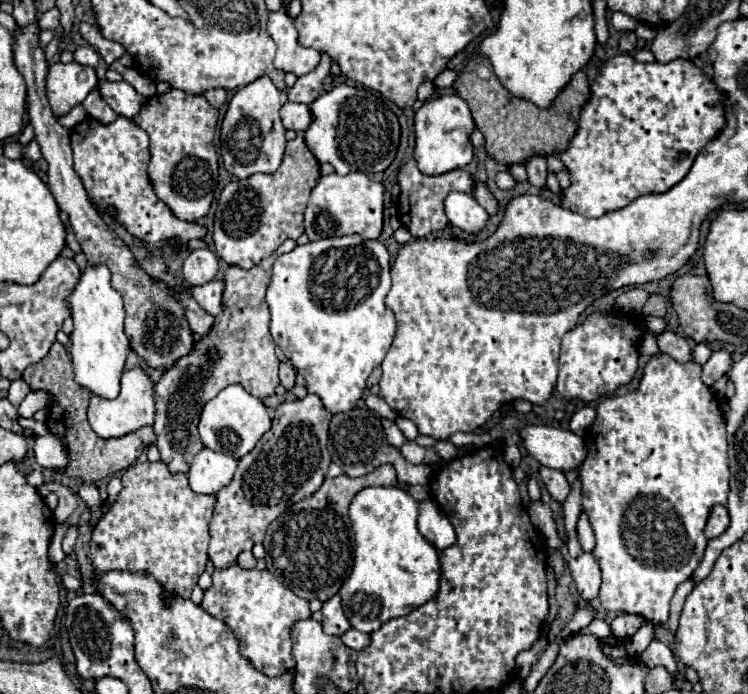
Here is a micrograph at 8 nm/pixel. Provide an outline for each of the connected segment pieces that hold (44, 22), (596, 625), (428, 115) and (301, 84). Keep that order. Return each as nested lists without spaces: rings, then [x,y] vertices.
[[[52,8],[38,16],[38,28],[40,30],[58,30],[60,28],[60,12],[58,8]]]
[[[594,618],[586,628],[580,628],[580,630],[576,630],[576,632],[572,632],[570,636],[574,636],[574,634],[594,634],[596,638],[606,638],[606,636],[612,636],[612,632],[610,632],[610,624],[608,622],[604,622],[602,618]]]
[[[442,94],[428,100],[414,116],[416,148],[414,158],[422,174],[438,176],[454,168],[464,168],[472,160],[472,142],[470,134],[474,130],[474,120],[468,110],[468,104],[458,94]]]
[[[324,54],[318,68],[306,76],[300,76],[296,84],[288,90],[288,100],[312,104],[324,92],[324,78],[328,74],[330,74],[330,56]]]

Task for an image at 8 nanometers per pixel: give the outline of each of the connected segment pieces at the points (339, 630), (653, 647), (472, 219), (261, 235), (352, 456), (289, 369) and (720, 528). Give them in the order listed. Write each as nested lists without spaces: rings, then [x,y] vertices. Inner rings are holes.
[[[334,596],[330,598],[324,606],[322,606],[322,614],[324,614],[324,620],[322,620],[322,628],[326,634],[332,634],[332,636],[342,636],[344,632],[348,632],[352,626],[346,618],[346,614],[342,612],[342,606],[340,606],[340,596]]]
[[[656,638],[650,642],[650,646],[646,648],[646,652],[642,652],[640,660],[642,660],[648,668],[664,666],[664,668],[668,668],[672,674],[678,674],[678,668],[676,668],[672,650],[670,650],[664,642],[660,642],[660,640],[656,640]]]
[[[452,192],[444,204],[450,224],[456,226],[458,230],[468,234],[478,234],[486,228],[490,216],[470,194]]]
[[[304,131],[287,142],[280,168],[272,174],[254,174],[224,186],[214,218],[214,246],[218,256],[240,268],[252,268],[270,256],[284,240],[304,234],[304,210],[312,188],[320,180],[320,164],[305,143]]]
[[[354,408],[344,414],[334,414],[330,420],[330,434],[328,434],[328,450],[332,454],[332,462],[338,464],[344,474],[358,478],[370,474],[382,464],[392,464],[398,472],[398,480],[402,484],[424,484],[430,480],[430,466],[428,464],[410,464],[398,448],[388,444],[386,434],[380,424],[380,416],[368,408]]]
[[[290,360],[282,362],[282,364],[280,364],[280,384],[282,384],[286,390],[292,390],[294,378],[296,378],[296,372],[294,372],[294,366],[290,364]]]
[[[714,506],[710,510],[710,518],[708,518],[708,524],[704,528],[704,534],[710,540],[714,536],[720,536],[728,526],[730,526],[730,516],[728,516],[726,506]]]

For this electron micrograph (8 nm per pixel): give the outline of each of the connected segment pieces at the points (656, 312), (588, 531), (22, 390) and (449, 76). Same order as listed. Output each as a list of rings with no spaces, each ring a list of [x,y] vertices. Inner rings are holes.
[[[650,294],[646,304],[644,304],[644,310],[642,314],[650,314],[650,316],[664,316],[666,314],[666,302],[662,296],[658,294]]]
[[[582,510],[580,516],[578,516],[576,532],[578,532],[578,542],[580,542],[582,550],[584,550],[584,552],[592,552],[592,548],[594,548],[594,530],[592,530],[592,526],[590,526],[588,516],[586,516],[584,510]]]
[[[15,380],[8,389],[8,400],[10,400],[14,406],[18,406],[24,399],[24,396],[26,396],[28,390],[30,390],[30,386],[28,386],[24,380]]]
[[[445,69],[443,72],[438,74],[434,79],[433,83],[438,88],[451,87],[459,76],[459,71]]]

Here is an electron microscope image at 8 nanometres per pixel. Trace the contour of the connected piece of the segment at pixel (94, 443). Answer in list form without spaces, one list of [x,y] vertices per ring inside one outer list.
[[[54,342],[50,346],[50,352],[40,362],[30,364],[30,368],[24,370],[22,378],[32,386],[32,390],[46,390],[54,398],[46,424],[48,424],[48,428],[52,426],[50,432],[58,434],[64,440],[66,448],[68,448],[70,466],[64,470],[64,474],[68,474],[68,476],[82,478],[84,482],[102,480],[102,478],[106,478],[106,476],[110,476],[114,472],[120,472],[120,470],[132,466],[136,462],[136,458],[148,446],[152,446],[156,442],[152,426],[142,426],[136,432],[130,432],[130,434],[126,434],[122,438],[110,438],[110,440],[102,440],[100,436],[96,436],[90,430],[90,426],[86,422],[86,404],[90,402],[92,394],[76,384],[70,354],[58,342]]]

